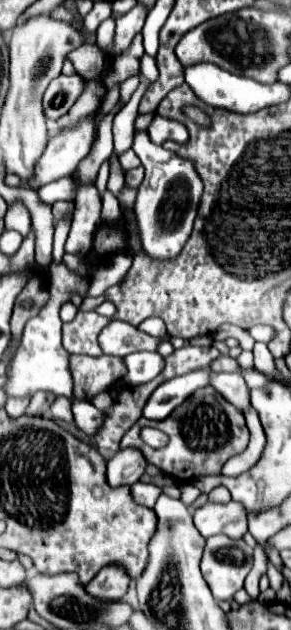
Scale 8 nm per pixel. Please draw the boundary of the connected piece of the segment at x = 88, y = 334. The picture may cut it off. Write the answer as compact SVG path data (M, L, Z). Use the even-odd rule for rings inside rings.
M77 314L73 322L63 324L63 346L69 354L89 354L101 356L97 336L103 326L113 318L103 318L99 314Z

